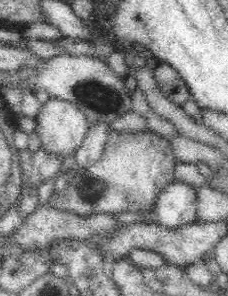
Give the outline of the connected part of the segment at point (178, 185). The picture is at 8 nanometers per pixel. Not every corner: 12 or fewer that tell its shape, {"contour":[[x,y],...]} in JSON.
{"contour":[[172,182],[152,223],[177,231],[197,221],[196,189]]}

